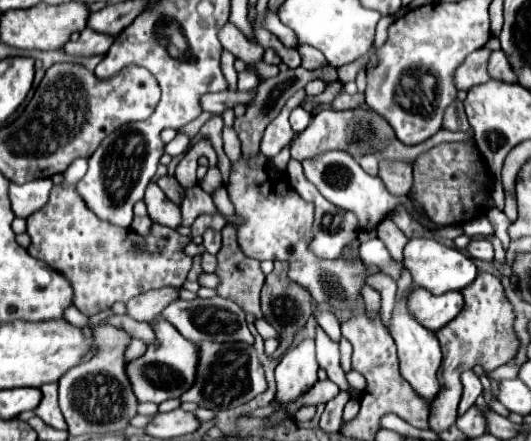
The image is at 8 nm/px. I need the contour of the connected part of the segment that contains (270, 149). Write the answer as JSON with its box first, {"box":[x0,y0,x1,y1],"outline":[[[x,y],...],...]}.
{"box":[261,91,305,157],"outline":[[[297,91],[281,109],[281,113],[275,117],[275,121],[271,121],[265,129],[265,135],[261,139],[261,153],[267,157],[275,157],[293,137],[293,129],[289,125],[289,113],[299,107],[299,103],[303,101],[305,91]]]}

